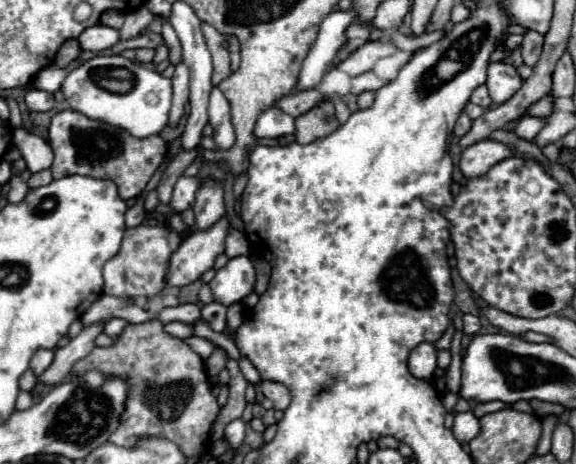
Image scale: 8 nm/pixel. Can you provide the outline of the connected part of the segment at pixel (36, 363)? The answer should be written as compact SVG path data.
M39 349L39 351L33 355L33 359L31 359L31 371L33 371L35 375L41 375L41 373L51 365L51 361L53 361L53 351L49 351L49 349Z

